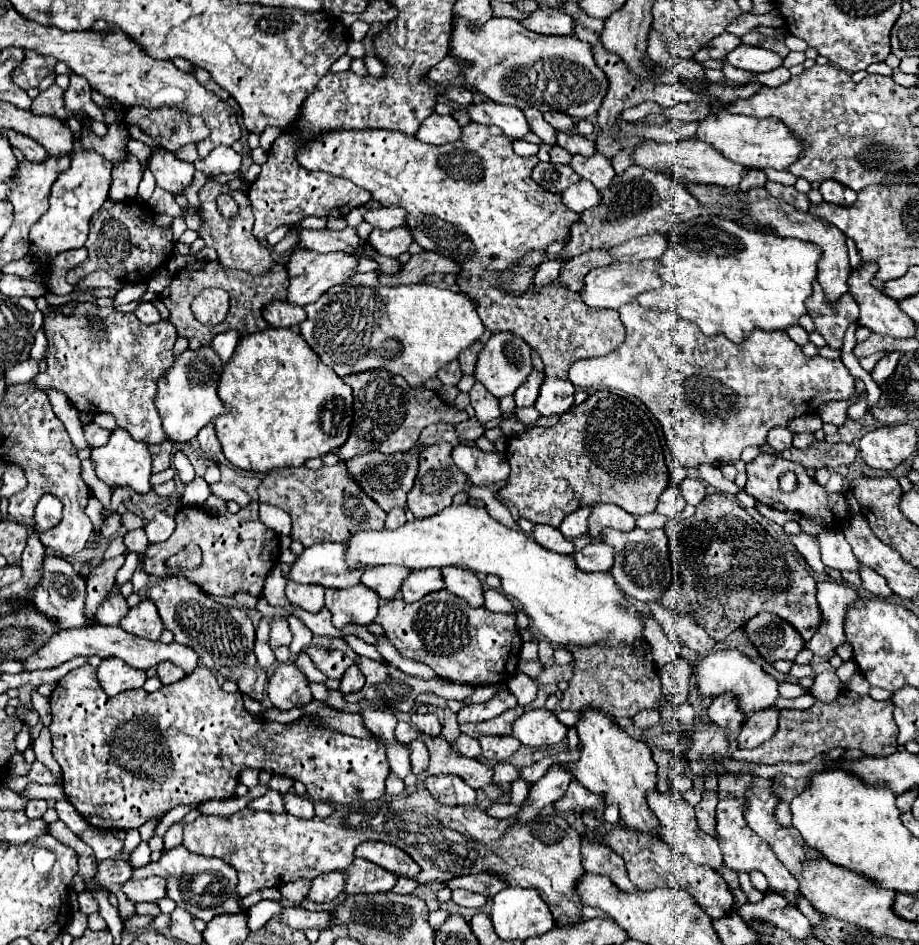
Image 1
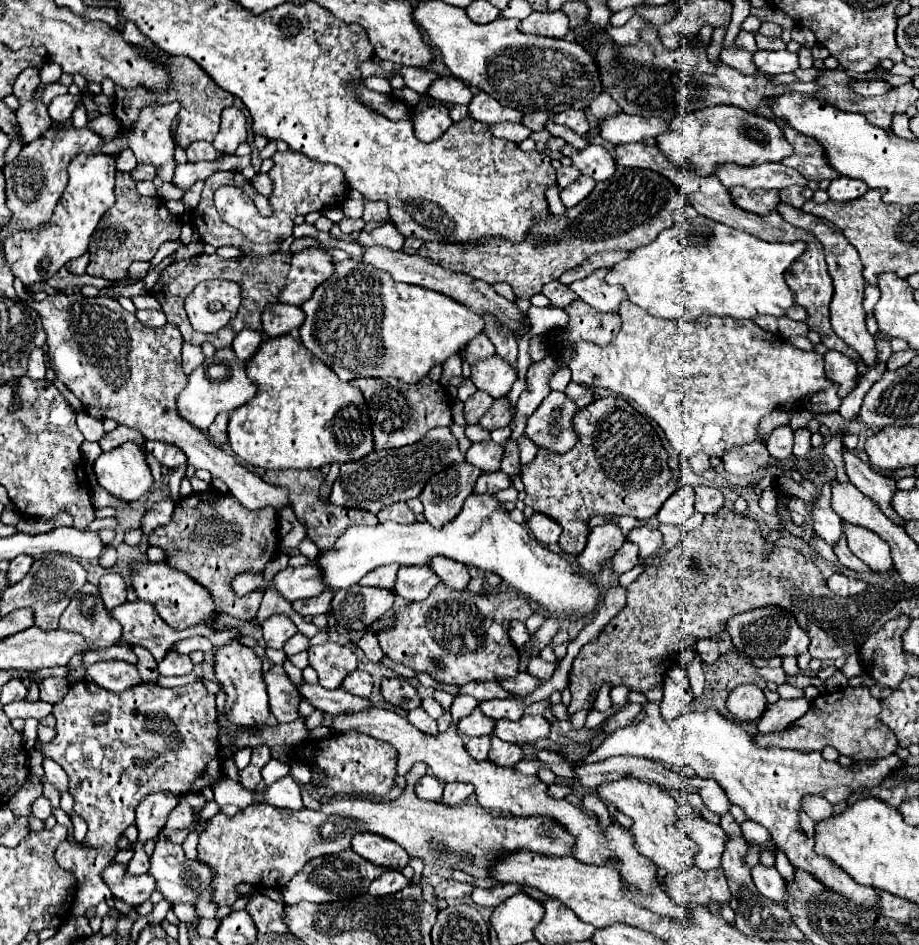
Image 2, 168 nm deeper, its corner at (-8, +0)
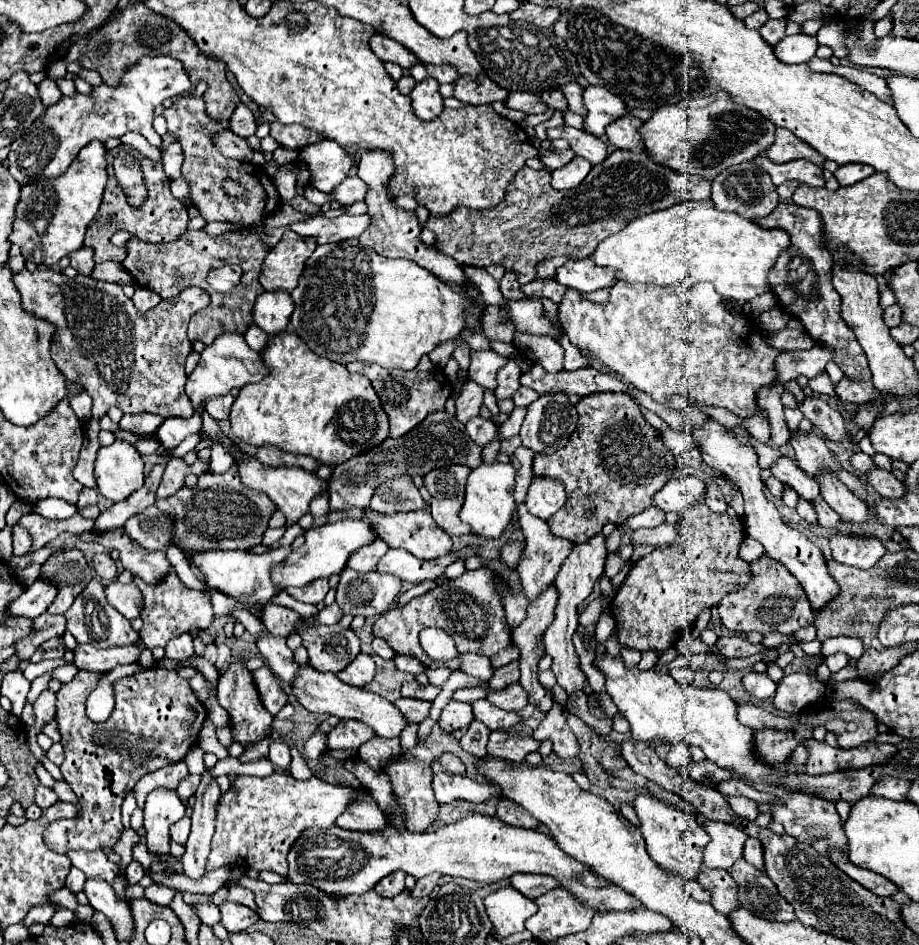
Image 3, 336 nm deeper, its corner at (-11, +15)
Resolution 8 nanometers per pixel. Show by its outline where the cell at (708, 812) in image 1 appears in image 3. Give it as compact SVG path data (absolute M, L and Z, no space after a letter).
M740 857L728 871L738 885L738 901L744 909L768 921L796 919L792 905L778 893L772 879L754 869L744 857Z

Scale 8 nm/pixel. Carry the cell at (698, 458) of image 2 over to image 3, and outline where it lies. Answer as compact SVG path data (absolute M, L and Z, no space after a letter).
M668 429L662 433L662 441L668 445L668 449L676 455L680 453L686 453L686 451L692 451L694 449L694 441L690 437L686 437L686 433L682 431L674 431L674 429Z

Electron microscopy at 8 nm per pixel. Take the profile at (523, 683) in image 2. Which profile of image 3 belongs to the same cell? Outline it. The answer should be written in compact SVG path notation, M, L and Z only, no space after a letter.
M466 655L466 657L460 657L460 659L462 659L460 671L468 673L468 675L474 675L474 677L482 677L482 679L494 677L494 667L492 667L490 657L484 657L484 655Z

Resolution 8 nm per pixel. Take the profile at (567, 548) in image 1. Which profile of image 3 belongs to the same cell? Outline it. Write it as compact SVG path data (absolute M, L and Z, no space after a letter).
M534 477L526 497L526 507L534 517L548 521L554 513L558 513L564 507L564 503L566 503L566 493L562 485L558 485L558 481Z

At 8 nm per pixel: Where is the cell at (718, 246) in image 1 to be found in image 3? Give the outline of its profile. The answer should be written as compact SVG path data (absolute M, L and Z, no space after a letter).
M710 199L684 201L630 221L626 229L604 239L590 257L600 267L616 269L618 279L628 283L692 287L708 281L724 299L746 303L770 291L768 273L780 251L790 245L788 237L784 229L762 229L734 211L720 211Z

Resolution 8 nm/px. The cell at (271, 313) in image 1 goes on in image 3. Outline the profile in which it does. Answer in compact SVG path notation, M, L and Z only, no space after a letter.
M264 291L254 305L254 321L268 335L278 335L286 329L292 311L294 299L288 291Z

